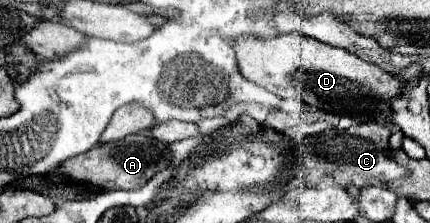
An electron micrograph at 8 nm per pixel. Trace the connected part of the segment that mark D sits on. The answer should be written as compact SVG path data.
M301 33L279 35L267 41L247 37L237 41L235 51L239 71L249 81L269 89L283 99L301 99L317 109L335 115L349 115L357 121L389 123L393 117L389 101L403 91L401 79L387 73L379 65L361 61L345 49L319 43L317 39L309 39Z

